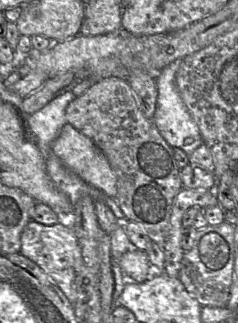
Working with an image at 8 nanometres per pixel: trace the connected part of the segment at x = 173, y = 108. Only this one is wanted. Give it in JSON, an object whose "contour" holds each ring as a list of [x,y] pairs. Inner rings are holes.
{"contour":[[[182,58],[166,66],[156,78],[158,97],[153,122],[172,148],[180,148],[190,156],[203,144],[203,139],[176,84],[176,73],[181,61]]]}

